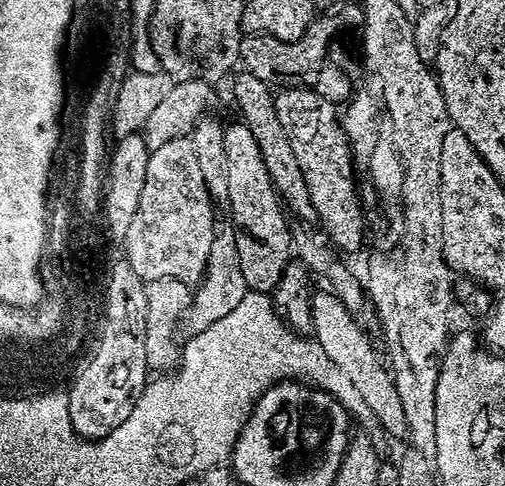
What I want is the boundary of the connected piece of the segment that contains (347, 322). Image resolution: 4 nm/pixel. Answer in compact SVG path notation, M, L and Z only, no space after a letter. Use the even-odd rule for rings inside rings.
M313 291L310 296L312 305L312 331L314 340L326 350L330 362L343 368L353 368L350 371L350 383L362 394L362 399L374 410L374 418L378 418L381 429L392 436L407 437L406 413L402 410L402 398L398 398L398 390L392 381L391 371L386 367L385 361L376 353L372 340L359 328L357 317L351 316L333 296L331 291ZM358 366L358 367L354 367Z

